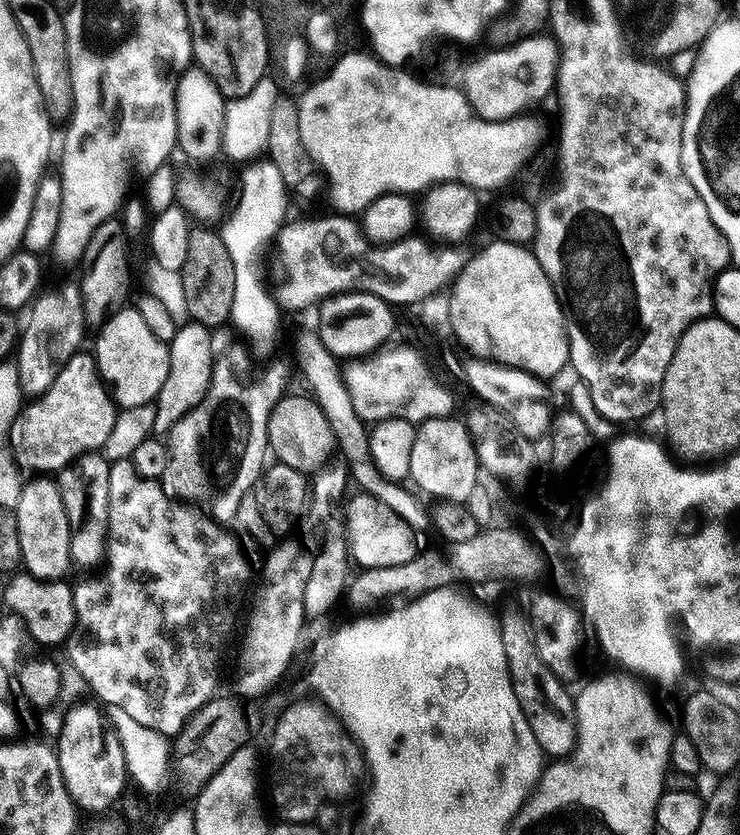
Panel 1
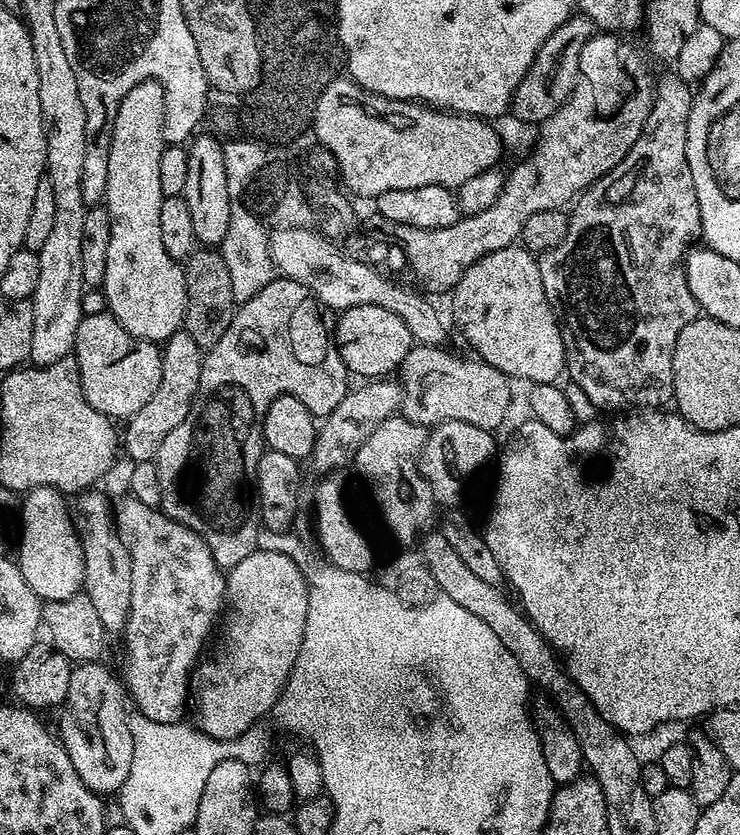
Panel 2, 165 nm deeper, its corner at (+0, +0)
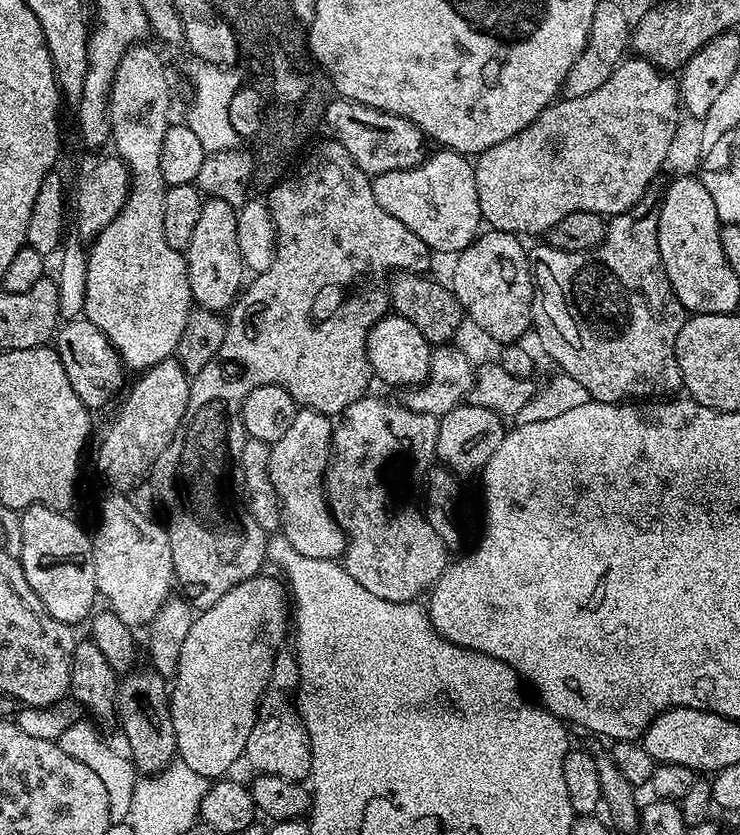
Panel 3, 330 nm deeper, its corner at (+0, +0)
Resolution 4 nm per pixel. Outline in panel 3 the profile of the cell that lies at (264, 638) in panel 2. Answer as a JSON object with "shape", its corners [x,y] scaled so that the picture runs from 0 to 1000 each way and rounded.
{"shape":[[[353,687],[339,690],[332,697],[322,697],[322,702],[316,702],[316,707],[305,707],[305,711],[300,711],[300,716],[291,719],[282,728],[274,729],[261,741],[257,750],[257,759],[251,759],[251,764],[246,768],[246,783],[241,783],[241,798],[238,807],[230,819],[230,855],[235,865],[235,884],[238,885],[238,904],[242,914],[257,917],[257,922],[262,922],[262,927],[273,927],[282,932],[303,932],[309,928],[308,925],[319,914],[326,914],[330,899],[332,898],[332,884],[338,884],[338,874],[343,874],[343,865],[346,863],[346,851],[351,849],[351,837],[355,836],[357,829],[362,825],[362,818],[368,811],[368,804],[373,796],[373,787],[380,784],[384,771],[384,760],[389,757],[389,721],[392,726],[392,714],[385,704],[377,699],[368,690]]]}

